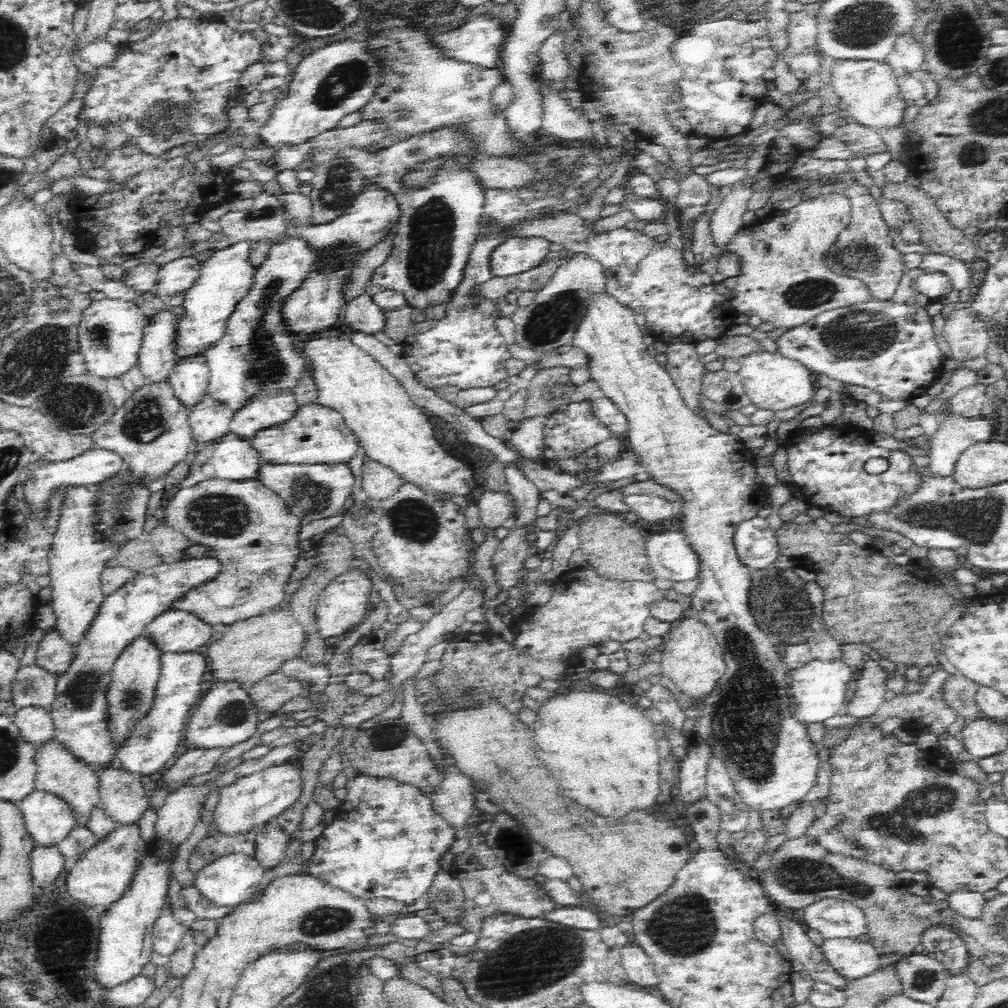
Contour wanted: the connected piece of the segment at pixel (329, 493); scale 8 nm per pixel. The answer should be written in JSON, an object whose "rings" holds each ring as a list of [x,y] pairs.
{"rings":[[[262,464],[257,480],[280,496],[292,513],[311,521],[330,518],[342,511],[355,484],[348,464]]]}

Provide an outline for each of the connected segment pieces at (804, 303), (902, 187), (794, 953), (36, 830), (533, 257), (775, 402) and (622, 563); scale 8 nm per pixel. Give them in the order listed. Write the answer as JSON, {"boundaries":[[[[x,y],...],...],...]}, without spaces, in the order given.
{"boundaries":[[[[822,193],[815,196],[813,199],[808,198],[804,202],[800,202],[798,206],[793,206],[789,209],[784,209],[780,215],[769,215],[759,221],[753,222],[747,226],[740,227],[736,234],[733,234],[732,238],[723,246],[724,252],[729,255],[734,255],[740,263],[740,272],[736,275],[736,286],[734,286],[735,296],[731,298],[732,306],[738,312],[738,314],[746,314],[749,316],[760,316],[761,320],[764,322],[772,322],[775,328],[792,329],[794,327],[800,326],[801,324],[806,324],[810,320],[815,319],[821,312],[831,311],[835,308],[844,308],[845,306],[852,306],[852,304],[860,304],[874,300],[874,295],[872,295],[871,285],[866,283],[866,281],[851,277],[848,275],[840,274],[832,271],[832,267],[828,264],[828,250],[831,246],[838,240],[838,236],[848,228],[851,220],[851,210],[852,201],[848,196],[842,193]]],[[[886,181],[882,184],[882,198],[900,201],[908,205],[911,221],[916,225],[920,233],[920,242],[930,247],[936,254],[946,254],[958,258],[964,262],[974,262],[976,258],[983,255],[977,245],[976,240],[966,239],[963,231],[952,226],[943,212],[936,206],[936,203],[918,186],[904,181],[901,183],[891,183]]],[[[771,910],[780,921],[781,939],[793,959],[804,965],[805,972],[813,982],[826,982],[836,988],[844,989],[851,980],[836,973],[834,967],[826,961],[819,947],[805,932],[804,925],[783,916],[779,911]]],[[[35,790],[15,805],[22,811],[35,847],[57,846],[75,827],[68,805],[55,794]]],[[[508,238],[490,253],[493,277],[508,278],[536,268],[550,252],[550,242],[542,238]]],[[[754,352],[748,356],[740,357],[740,370],[737,374],[742,380],[746,394],[751,404],[757,409],[777,412],[806,403],[814,395],[814,387],[810,381],[809,369],[798,362],[784,358],[772,352]]],[[[591,512],[580,520],[578,536],[581,550],[600,578],[616,582],[654,582],[655,573],[647,561],[645,542],[636,524],[626,523],[611,513]]]]}

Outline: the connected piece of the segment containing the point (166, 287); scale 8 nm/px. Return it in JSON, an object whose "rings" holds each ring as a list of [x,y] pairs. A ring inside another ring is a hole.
{"rings":[[[182,256],[162,266],[157,272],[153,292],[166,306],[180,306],[186,290],[198,280],[201,263],[194,256]]]}

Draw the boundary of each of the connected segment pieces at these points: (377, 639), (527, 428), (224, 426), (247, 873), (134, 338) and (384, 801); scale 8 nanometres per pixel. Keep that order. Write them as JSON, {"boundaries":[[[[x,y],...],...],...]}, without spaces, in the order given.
{"boundaries":[[[[402,610],[402,620],[398,616],[398,622],[388,622],[388,619],[383,623],[382,630],[374,630],[372,634],[362,636],[354,646],[352,646],[348,655],[348,664],[355,672],[367,674],[372,680],[380,682],[389,675],[389,660],[392,656],[387,656],[382,650],[386,633],[394,630],[398,624],[410,618],[410,613],[406,614]]],[[[540,416],[527,422],[519,422],[507,443],[520,457],[536,461],[544,448],[544,426],[546,417]]],[[[208,393],[194,410],[187,413],[192,438],[198,442],[198,450],[223,440],[230,433],[229,427],[235,416],[224,405],[216,403]]],[[[228,854],[211,864],[195,875],[193,886],[210,902],[217,906],[236,907],[237,905],[251,901],[256,896],[256,889],[259,888],[265,869],[256,861],[253,856],[244,854]]],[[[108,297],[92,301],[90,306],[82,311],[78,326],[79,350],[87,373],[102,381],[121,379],[130,373],[139,364],[144,329],[148,324],[149,320],[135,301]]],[[[358,774],[353,780],[347,780],[345,786],[348,787],[348,796],[343,798],[342,804],[336,808],[333,822],[325,826],[323,833],[315,840],[315,852],[306,862],[306,872],[362,901],[370,898],[386,898],[394,900],[396,903],[404,905],[404,907],[412,906],[419,898],[424,896],[428,887],[433,883],[434,876],[438,874],[439,860],[446,852],[451,850],[451,845],[456,840],[455,828],[449,827],[443,821],[443,818],[432,810],[431,800],[428,795],[422,793],[421,789],[413,784],[406,784],[389,778],[374,778],[373,776]]]]}

